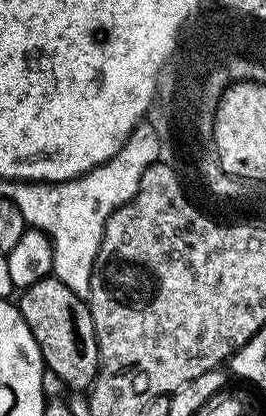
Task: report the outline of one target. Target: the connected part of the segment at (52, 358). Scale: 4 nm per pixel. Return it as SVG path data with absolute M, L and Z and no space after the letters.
M53 277L28 285L18 296L18 312L24 317L28 329L32 329L32 337L36 337L45 370L49 374L51 371L64 386L71 387L71 392L85 392L94 384L98 372L98 342L87 300L72 293L64 281Z

